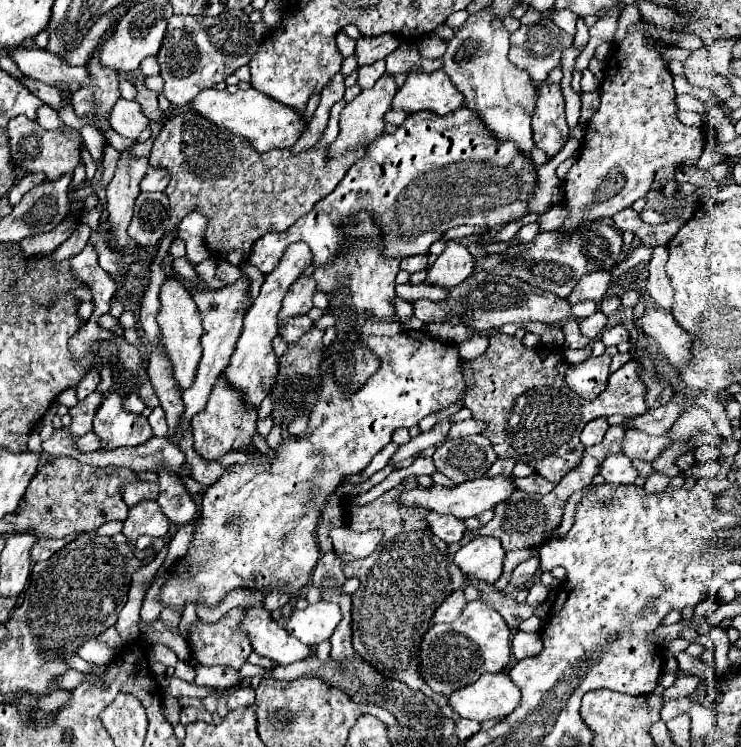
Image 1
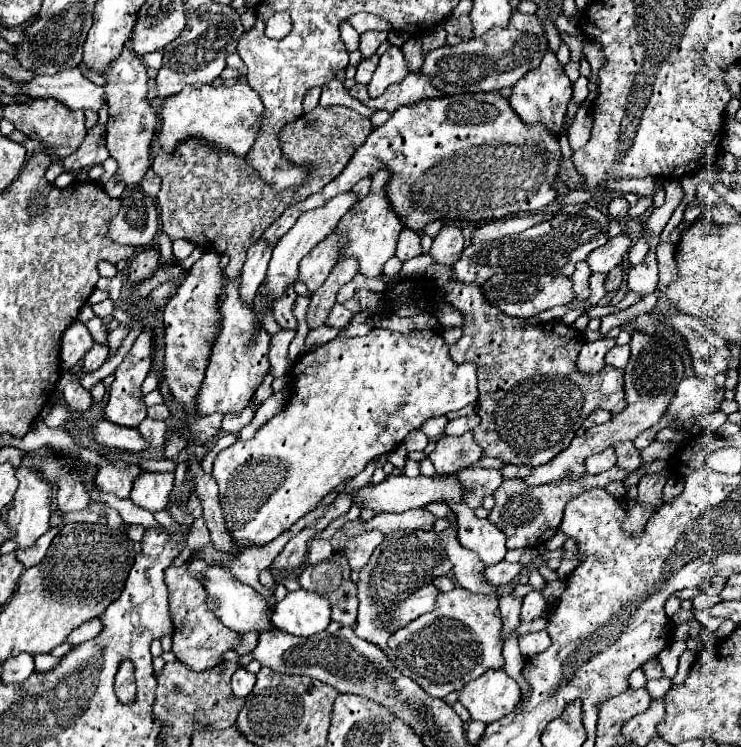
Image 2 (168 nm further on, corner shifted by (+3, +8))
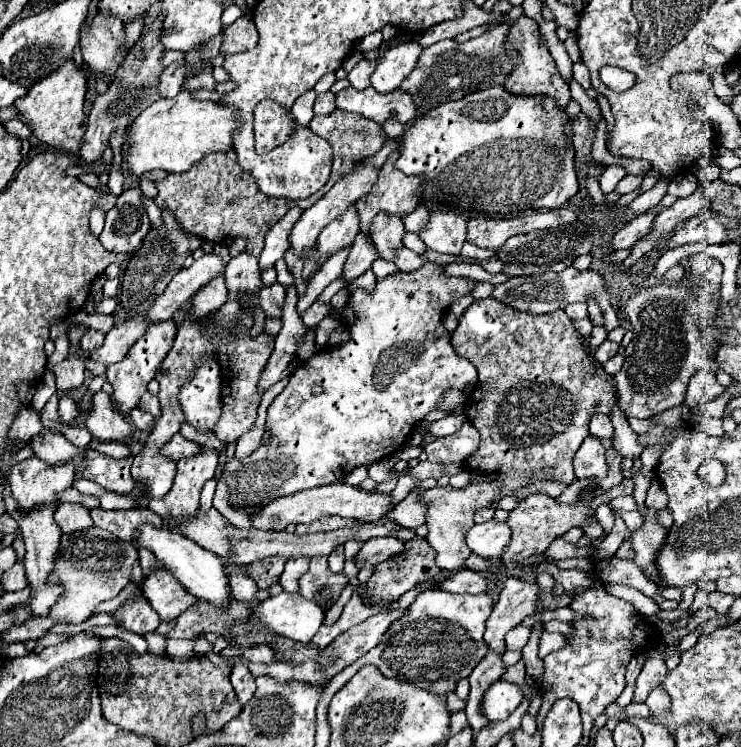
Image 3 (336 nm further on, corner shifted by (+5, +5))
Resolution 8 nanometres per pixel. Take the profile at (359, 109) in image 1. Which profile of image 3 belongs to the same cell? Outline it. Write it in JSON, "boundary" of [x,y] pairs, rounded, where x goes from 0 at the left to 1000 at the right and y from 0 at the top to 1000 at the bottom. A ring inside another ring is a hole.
{"boundary":[[[560,55],[525,63],[501,100],[503,119],[511,124],[528,124],[538,119],[544,106],[557,95],[557,87],[563,87],[563,76],[568,76],[568,71],[571,63]]]}

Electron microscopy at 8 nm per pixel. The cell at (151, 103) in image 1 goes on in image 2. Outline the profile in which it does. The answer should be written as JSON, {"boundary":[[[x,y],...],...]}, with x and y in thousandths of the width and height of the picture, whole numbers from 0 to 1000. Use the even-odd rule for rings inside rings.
{"boundary":[[[166,64],[161,78],[155,78],[147,94],[139,99],[142,104],[142,129],[147,139],[147,166],[144,166],[144,198],[150,209],[161,217],[158,236],[169,244],[171,252],[179,252],[193,241],[201,228],[201,195],[212,171],[212,150],[198,134],[198,91],[193,80],[177,67]]]}

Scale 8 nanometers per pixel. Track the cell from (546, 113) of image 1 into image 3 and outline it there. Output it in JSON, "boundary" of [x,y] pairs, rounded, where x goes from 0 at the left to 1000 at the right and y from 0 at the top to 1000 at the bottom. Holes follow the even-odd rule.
{"boundary":[[[703,23],[692,31],[690,44],[687,44],[687,63],[695,63],[703,71],[703,84],[692,92],[692,98],[687,100],[687,108],[682,108],[682,119],[690,127],[709,127],[709,130],[719,130],[719,127],[733,127],[733,130],[746,130],[754,141],[754,146],[765,143],[768,133],[771,133],[771,122],[768,114],[760,108],[760,103],[754,100],[749,82],[738,66],[738,58],[727,41],[727,33],[714,25],[714,23]]]}

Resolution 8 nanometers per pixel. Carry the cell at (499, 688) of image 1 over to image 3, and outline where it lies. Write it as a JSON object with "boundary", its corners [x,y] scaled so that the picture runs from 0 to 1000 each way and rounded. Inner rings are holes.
{"boundary":[[[673,909],[665,917],[660,917],[655,938],[649,938],[649,954],[655,954],[655,963],[660,965],[679,965],[703,944],[703,938],[703,922],[692,914]]]}

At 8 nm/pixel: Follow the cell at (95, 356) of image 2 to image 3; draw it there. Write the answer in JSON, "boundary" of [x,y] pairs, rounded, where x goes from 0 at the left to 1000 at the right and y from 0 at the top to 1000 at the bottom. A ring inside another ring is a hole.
{"boundary":[[[120,440],[120,446],[115,446],[112,454],[109,454],[109,467],[126,473],[126,467],[136,465],[136,456],[139,456],[139,454],[142,454],[142,446],[128,443],[128,440]]]}

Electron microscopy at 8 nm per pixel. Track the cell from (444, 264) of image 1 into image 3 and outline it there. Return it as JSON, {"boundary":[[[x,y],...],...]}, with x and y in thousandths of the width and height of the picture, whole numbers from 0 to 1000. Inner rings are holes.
{"boundary":[[[590,282],[582,285],[576,304],[568,307],[565,317],[579,333],[590,339],[619,341],[630,317],[630,296],[609,282]]]}

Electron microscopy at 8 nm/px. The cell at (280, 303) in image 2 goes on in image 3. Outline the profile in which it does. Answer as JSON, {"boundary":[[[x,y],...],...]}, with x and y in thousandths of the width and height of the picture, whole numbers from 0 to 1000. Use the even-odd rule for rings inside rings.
{"boundary":[[[379,379],[355,384],[347,395],[347,406],[355,411],[355,416],[363,427],[379,427],[382,403],[385,403],[385,384]]]}

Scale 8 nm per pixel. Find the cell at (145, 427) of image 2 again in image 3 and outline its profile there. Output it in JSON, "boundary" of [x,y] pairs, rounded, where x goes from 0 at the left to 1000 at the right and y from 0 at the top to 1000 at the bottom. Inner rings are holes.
{"boundary":[[[179,548],[179,550],[174,553],[174,558],[177,558],[179,569],[185,569],[185,574],[190,574],[190,577],[204,574],[204,572],[209,569],[209,561],[206,561],[201,553],[190,550],[190,548]]]}

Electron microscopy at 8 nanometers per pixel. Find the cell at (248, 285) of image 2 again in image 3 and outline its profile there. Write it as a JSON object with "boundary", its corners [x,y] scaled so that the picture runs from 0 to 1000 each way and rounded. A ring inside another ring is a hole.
{"boundary":[[[395,277],[395,280],[390,280],[390,285],[385,285],[385,288],[363,307],[363,312],[358,315],[355,336],[352,336],[352,341],[350,341],[350,360],[352,360],[352,363],[371,357],[371,352],[385,341],[385,336],[390,333],[387,317],[390,317],[393,304],[398,301],[398,296],[404,293],[406,285],[409,285],[409,282],[406,282],[404,277]]]}

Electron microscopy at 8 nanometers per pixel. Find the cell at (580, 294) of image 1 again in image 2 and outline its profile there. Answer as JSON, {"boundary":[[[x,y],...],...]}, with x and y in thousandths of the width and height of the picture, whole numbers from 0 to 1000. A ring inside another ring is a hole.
{"boundary":[[[830,316],[830,319],[825,319],[816,329],[811,329],[808,335],[800,335],[792,343],[798,364],[822,367],[825,359],[830,359],[843,345],[849,332],[852,332],[852,319],[849,316]]]}

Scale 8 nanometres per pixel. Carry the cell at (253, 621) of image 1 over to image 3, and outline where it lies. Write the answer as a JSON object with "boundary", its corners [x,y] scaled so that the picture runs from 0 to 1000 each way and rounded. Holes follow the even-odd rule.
{"boundary":[[[193,703],[188,711],[190,711],[190,719],[182,727],[204,735],[209,746],[220,754],[220,759],[228,762],[255,794],[260,794],[266,802],[277,802],[290,813],[306,813],[312,807],[312,788],[306,780],[306,770],[301,767],[298,746],[293,746],[290,740],[282,740],[279,735],[269,732],[263,724],[252,722],[239,711],[231,714],[225,705],[212,708],[204,703]]]}

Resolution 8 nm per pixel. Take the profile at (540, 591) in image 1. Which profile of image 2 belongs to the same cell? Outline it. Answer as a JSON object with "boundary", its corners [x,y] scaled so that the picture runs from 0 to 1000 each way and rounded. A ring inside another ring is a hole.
{"boundary":[[[679,798],[673,803],[673,814],[676,814],[676,833],[679,833],[679,843],[676,843],[676,857],[682,859],[684,851],[690,846],[698,843],[700,838],[700,817],[703,817],[703,801],[690,801],[690,798]]]}

